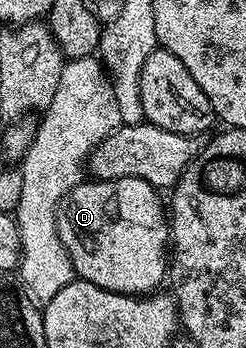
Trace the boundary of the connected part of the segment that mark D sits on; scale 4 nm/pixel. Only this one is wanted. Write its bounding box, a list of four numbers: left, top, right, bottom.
[56,179,170,295]

